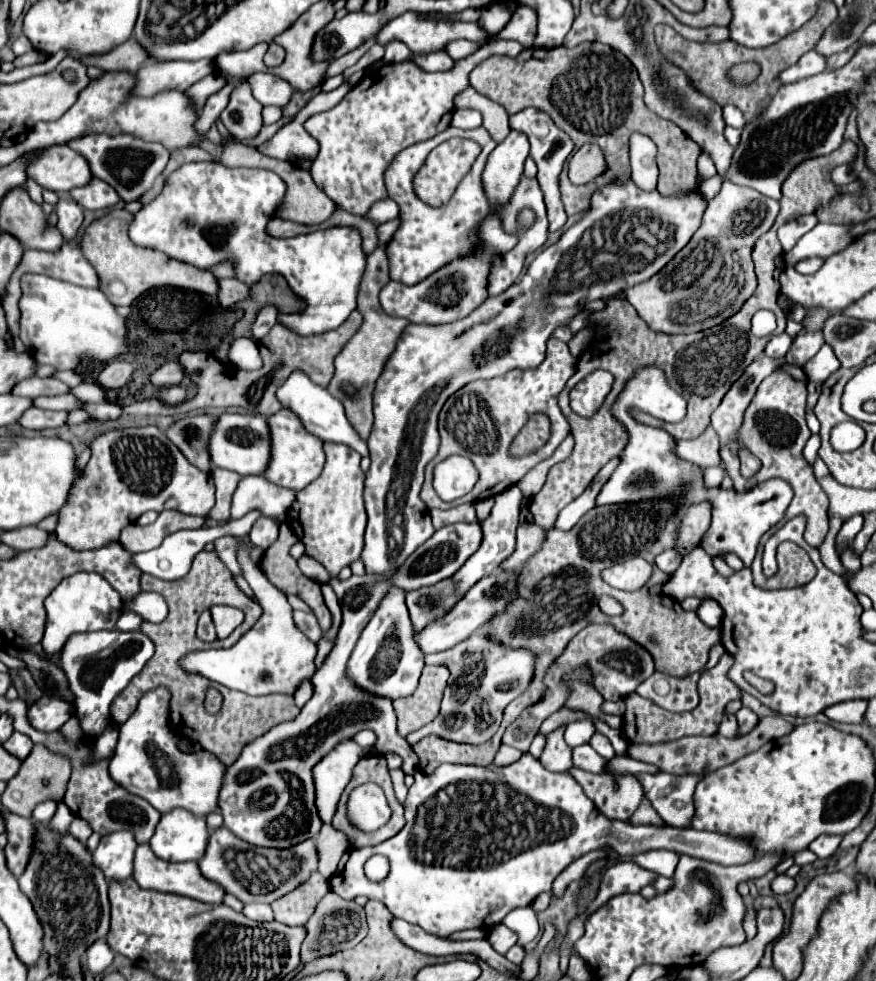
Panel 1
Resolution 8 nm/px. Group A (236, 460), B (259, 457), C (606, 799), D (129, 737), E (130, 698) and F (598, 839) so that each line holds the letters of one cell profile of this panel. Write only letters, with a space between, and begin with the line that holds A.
A B
C
D
E
F

